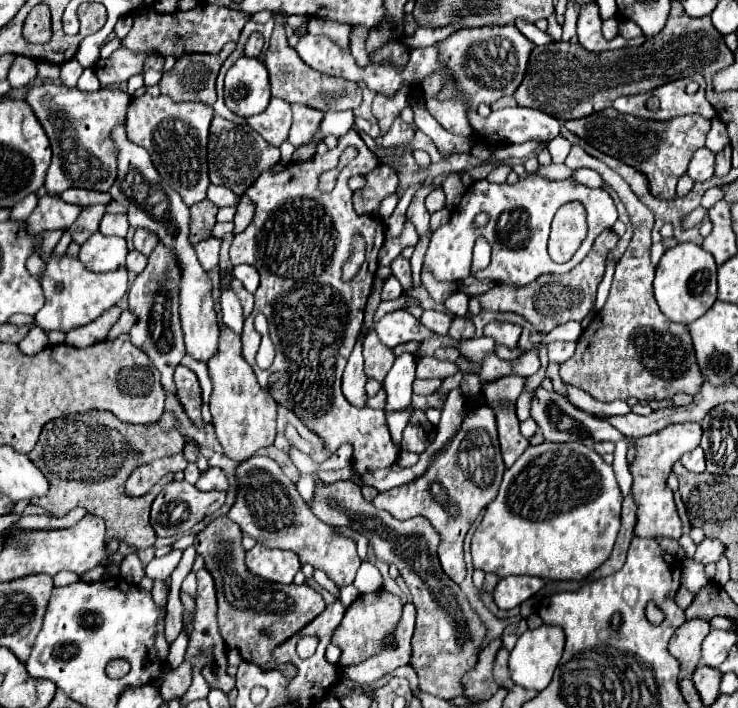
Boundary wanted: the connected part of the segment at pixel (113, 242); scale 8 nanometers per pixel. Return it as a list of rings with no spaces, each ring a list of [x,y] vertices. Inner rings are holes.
[[[101,231],[93,233],[79,251],[79,259],[83,265],[91,271],[105,273],[105,271],[115,271],[125,267],[125,257],[127,257],[127,245],[123,237],[107,237],[101,235]]]

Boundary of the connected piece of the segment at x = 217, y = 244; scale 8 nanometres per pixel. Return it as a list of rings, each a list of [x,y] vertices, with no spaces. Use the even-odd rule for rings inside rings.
[[[209,237],[209,239],[203,239],[195,245],[195,251],[197,251],[197,257],[199,257],[199,263],[205,271],[213,269],[217,263],[219,263],[219,249],[221,249],[221,239],[215,239],[215,237]]]

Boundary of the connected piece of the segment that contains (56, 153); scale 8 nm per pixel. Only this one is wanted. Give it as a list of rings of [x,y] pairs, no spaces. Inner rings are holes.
[[[45,83],[29,87],[25,93],[25,101],[31,105],[35,117],[43,125],[53,151],[45,189],[51,193],[61,193],[69,187],[109,191],[113,181],[117,179],[119,153],[111,131],[115,125],[125,121],[131,97],[119,89],[99,89],[93,93],[85,93],[75,87]]]

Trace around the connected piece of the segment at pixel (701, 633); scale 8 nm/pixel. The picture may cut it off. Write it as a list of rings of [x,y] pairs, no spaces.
[[[691,619],[685,621],[669,641],[669,653],[679,661],[681,671],[691,675],[701,659],[701,643],[709,633],[709,623]]]

